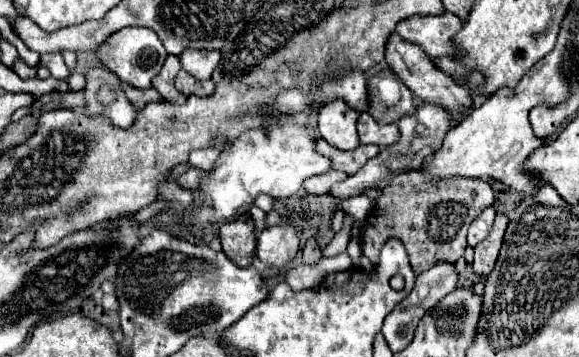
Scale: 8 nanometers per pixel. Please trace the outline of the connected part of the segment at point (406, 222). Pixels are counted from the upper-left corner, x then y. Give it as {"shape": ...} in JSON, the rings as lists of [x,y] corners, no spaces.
{"shape":[[[418,170],[398,174],[384,190],[368,216],[366,232],[360,240],[362,254],[374,264],[380,248],[388,238],[404,242],[414,274],[422,274],[440,260],[456,262],[466,248],[466,230],[470,222],[494,202],[490,182],[482,178],[448,178],[442,182],[426,182]]]}

